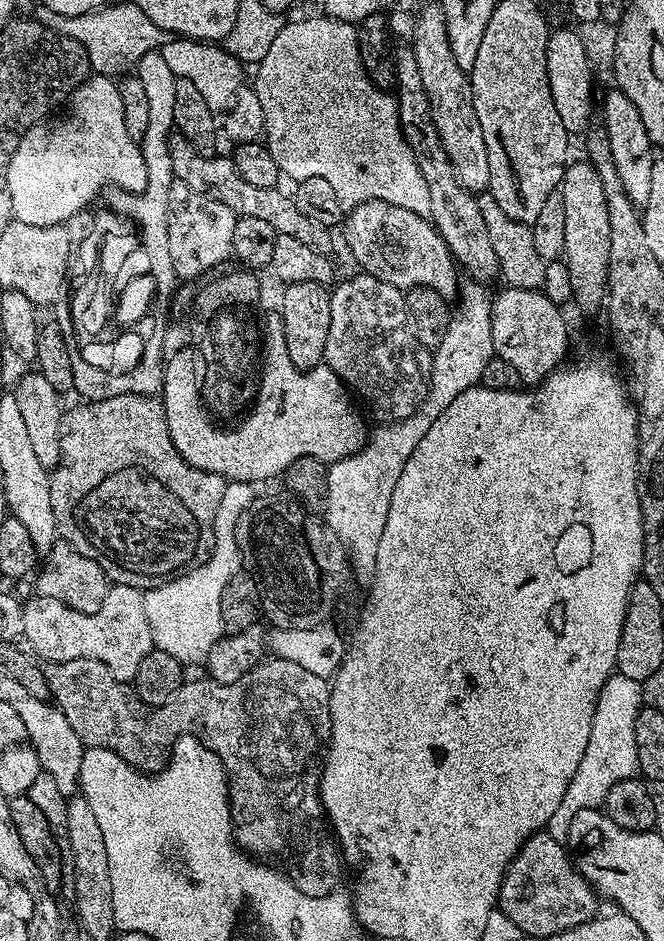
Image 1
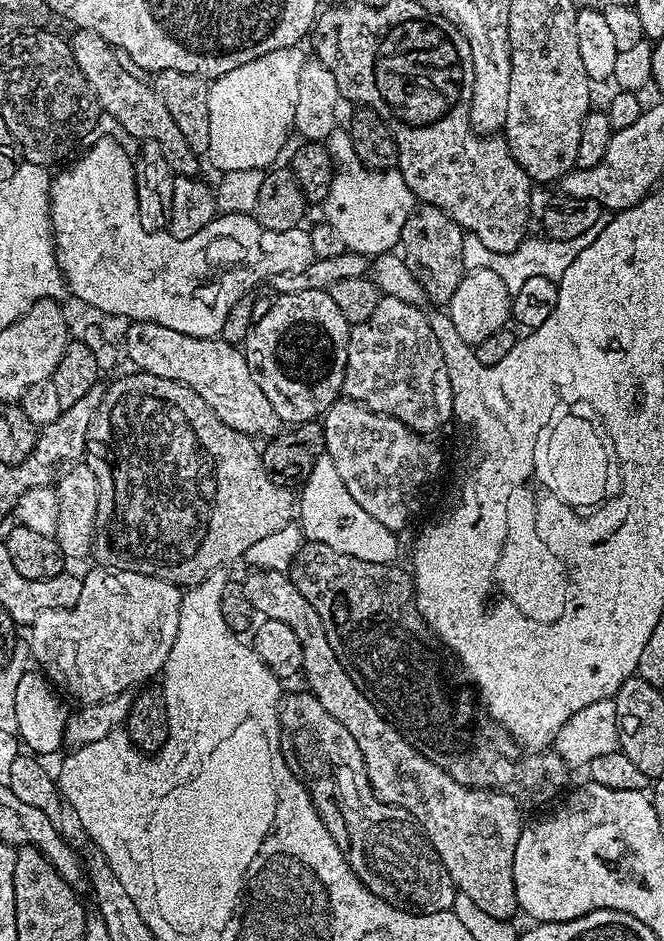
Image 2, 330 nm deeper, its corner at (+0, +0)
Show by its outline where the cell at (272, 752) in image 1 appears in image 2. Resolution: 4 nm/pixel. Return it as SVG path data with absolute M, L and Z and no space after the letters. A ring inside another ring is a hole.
M307 690L292 692L280 702L280 749L288 767L304 781L310 798L334 842L338 842L338 850L346 858L352 873L364 883L366 890L378 898L409 910L422 912L451 912L455 902L456 883L450 878L446 866L442 866L442 858L434 850L423 828L416 819L398 806L382 802L374 794L368 781L366 766L362 762L362 750L358 750L358 742L354 742L350 730L339 724L322 707L322 702L314 698Z

